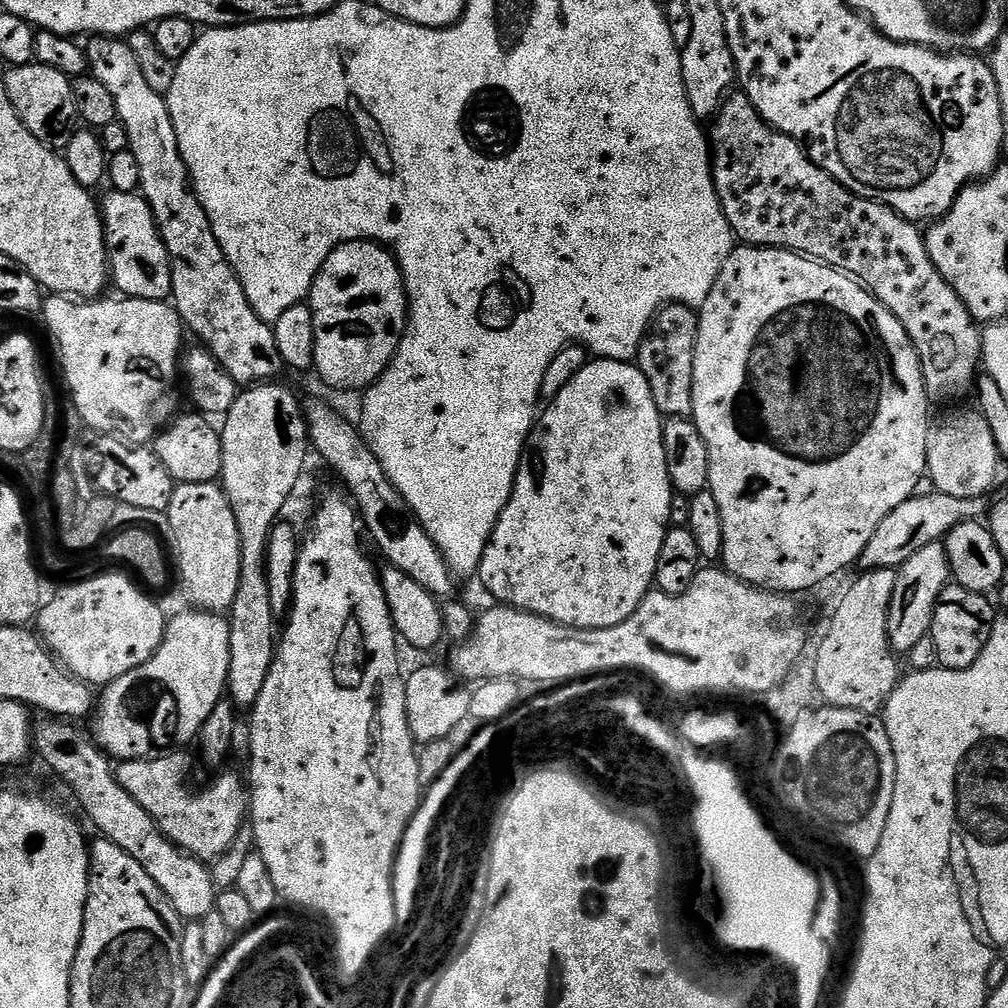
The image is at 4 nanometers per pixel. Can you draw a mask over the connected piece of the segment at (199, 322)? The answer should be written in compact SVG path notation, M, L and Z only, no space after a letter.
M94 36L87 41L88 67L91 75L95 76L110 94L114 94L116 119L123 126L128 135L128 151L134 154L138 161L140 174L139 191L144 201L156 219L162 242L172 259L172 295L171 303L183 320L185 329L197 336L199 343L211 352L214 359L219 362L234 378L237 385L255 386L265 382L272 382L282 372L278 346L274 342L272 325L264 324L258 314L250 306L246 294L242 290L239 278L234 274L226 254L222 254L222 246L218 246L218 238L214 238L214 230L210 226L210 218L206 218L206 210L202 210L202 202L198 202L196 192L192 189L192 182L188 179L188 167L178 150L178 134L174 134L174 122L170 118L168 101L152 89L136 52L130 45L124 44L123 39L110 36Z

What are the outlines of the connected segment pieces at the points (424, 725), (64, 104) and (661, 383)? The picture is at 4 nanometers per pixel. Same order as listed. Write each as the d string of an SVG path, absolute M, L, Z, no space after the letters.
M447 667L444 668L416 668L407 673L404 682L408 725L413 740L420 746L449 739L453 735L451 732L469 719L472 693Z
M19 63L7 69L8 73L2 76L2 83L6 86L6 94L20 116L20 120L43 144L53 150L63 150L72 137L78 124L72 80L66 74L54 70L45 64Z
M665 304L642 338L634 363L646 382L650 382L650 394L654 394L654 406L658 406L661 417L691 417L694 406L694 354L699 325L697 309L685 304Z

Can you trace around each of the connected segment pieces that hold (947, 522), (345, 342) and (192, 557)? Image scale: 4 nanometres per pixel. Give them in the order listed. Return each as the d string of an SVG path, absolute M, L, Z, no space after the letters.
M935 490L923 492L902 502L902 506L894 506L894 510L886 514L882 522L878 522L878 530L874 530L874 538L866 542L866 550L862 550L858 561L863 571L869 572L875 568L898 570L907 560L914 558L914 554L918 554L922 546L941 543L948 532L954 530L960 523L979 521L987 517L990 512L990 500L987 495L960 498L950 497Z
M351 240L340 244L328 255L326 262L320 267L314 278L310 293L310 307L314 318L314 358L316 359L314 372L317 372L330 387L337 388L340 392L352 392L355 388L366 390L388 369L388 364L396 357L396 351L400 349L400 339L404 337L404 328L408 325L408 295L404 289L404 279L395 255L383 244L376 243L375 240Z
M219 483L211 484L176 484L172 489L170 506L166 513L168 528L172 531L172 540L176 543L174 564L180 567L180 584L188 595L189 605L205 612L217 614L227 613L234 602L234 594L238 594L238 578L240 577L240 539L238 538L238 522L234 522L234 510L230 510L230 502L226 498L223 487Z

